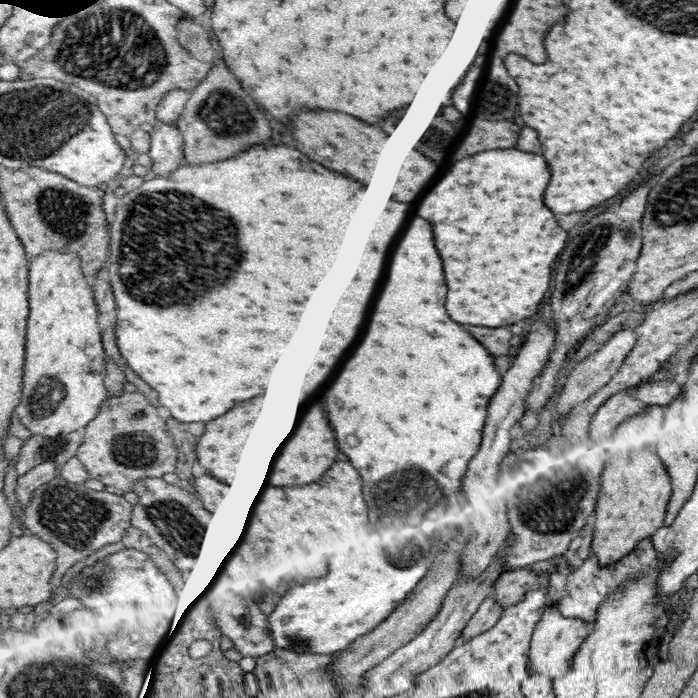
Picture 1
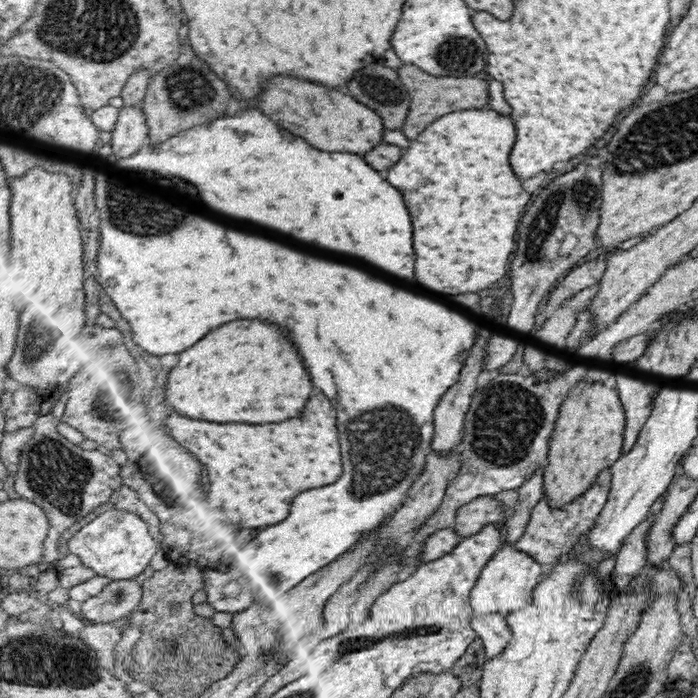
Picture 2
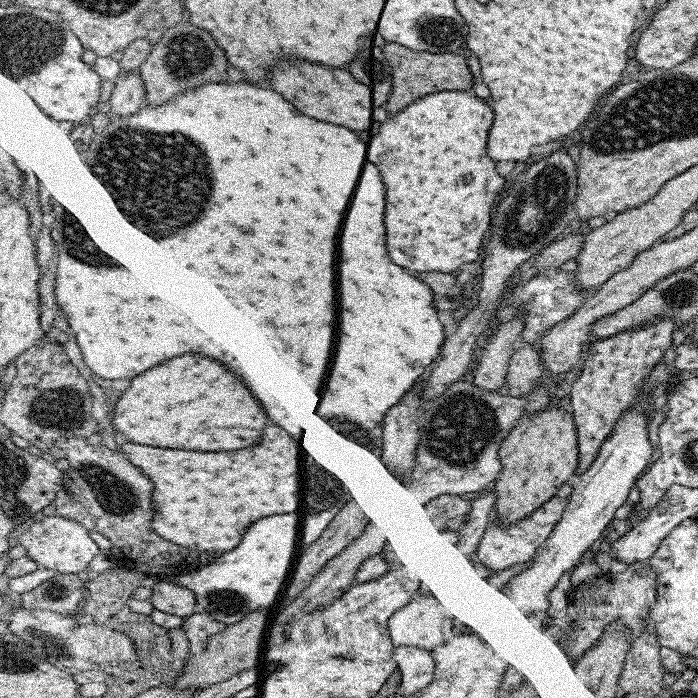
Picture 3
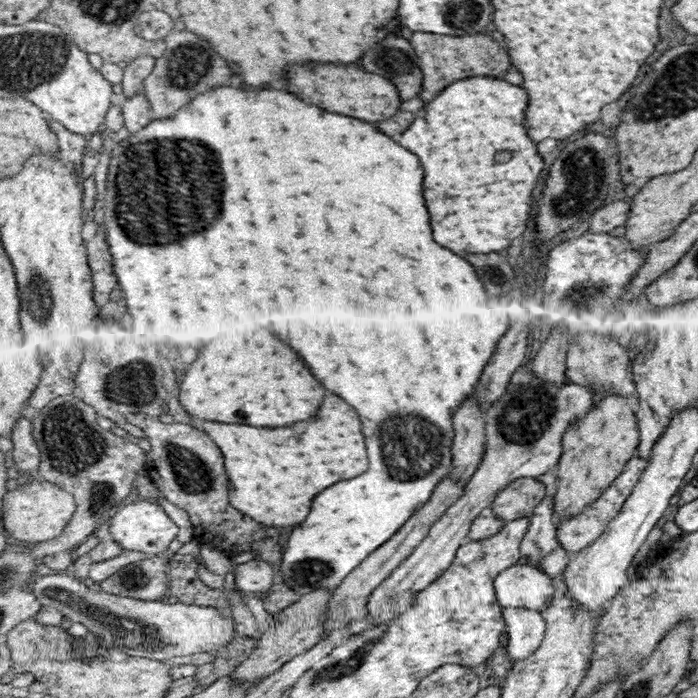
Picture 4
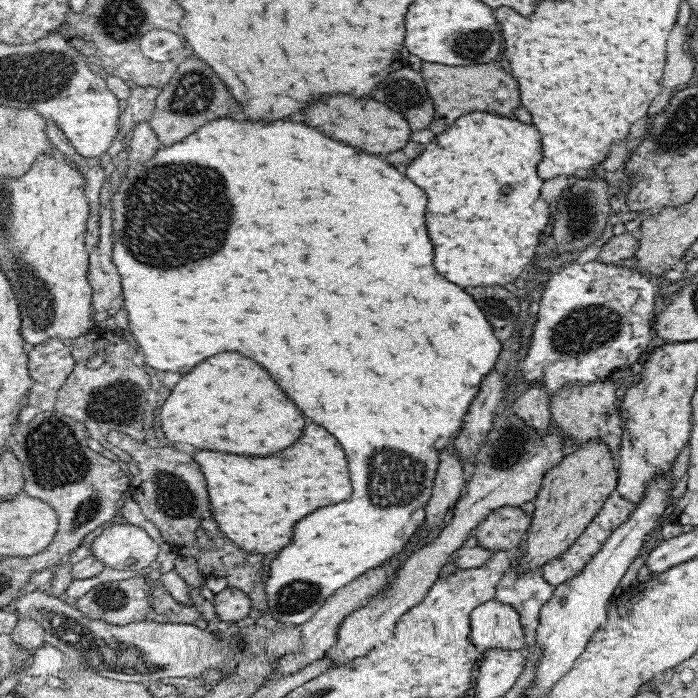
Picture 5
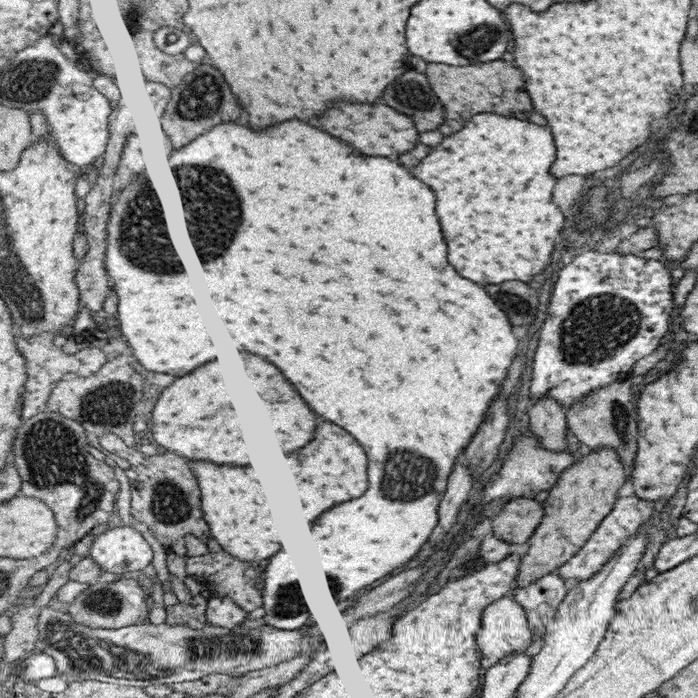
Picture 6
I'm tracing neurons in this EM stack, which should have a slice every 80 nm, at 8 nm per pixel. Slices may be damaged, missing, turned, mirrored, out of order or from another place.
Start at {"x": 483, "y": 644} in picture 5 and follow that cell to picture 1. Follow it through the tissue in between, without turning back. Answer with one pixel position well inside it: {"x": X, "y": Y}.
{"x": 555, "y": 642}

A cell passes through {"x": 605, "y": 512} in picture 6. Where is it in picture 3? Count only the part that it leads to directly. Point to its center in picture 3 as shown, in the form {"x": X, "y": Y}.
{"x": 542, "y": 454}

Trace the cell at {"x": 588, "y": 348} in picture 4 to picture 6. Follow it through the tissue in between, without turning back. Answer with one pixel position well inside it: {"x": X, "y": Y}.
{"x": 605, "y": 420}

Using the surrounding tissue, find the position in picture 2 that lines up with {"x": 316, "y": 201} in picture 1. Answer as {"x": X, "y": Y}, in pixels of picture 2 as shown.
{"x": 271, "y": 162}

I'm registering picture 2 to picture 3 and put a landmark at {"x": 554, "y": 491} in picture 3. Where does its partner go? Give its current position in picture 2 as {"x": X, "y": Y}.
{"x": 598, "y": 481}

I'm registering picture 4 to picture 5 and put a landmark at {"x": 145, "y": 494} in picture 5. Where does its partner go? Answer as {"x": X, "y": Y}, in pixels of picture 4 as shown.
{"x": 165, "y": 474}

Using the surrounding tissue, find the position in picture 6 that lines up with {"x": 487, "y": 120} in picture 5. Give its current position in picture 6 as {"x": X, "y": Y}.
{"x": 493, "y": 118}

